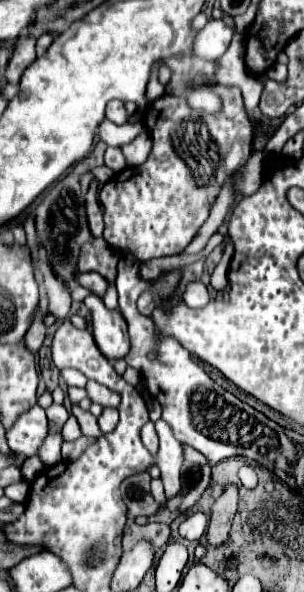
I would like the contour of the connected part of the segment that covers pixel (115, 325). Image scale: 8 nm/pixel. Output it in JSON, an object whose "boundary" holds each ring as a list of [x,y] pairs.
{"boundary":[[[89,294],[85,306],[91,312],[91,326],[93,338],[107,360],[123,358],[129,352],[129,336],[127,336],[127,322],[119,310],[109,310],[103,300],[95,294]]]}

